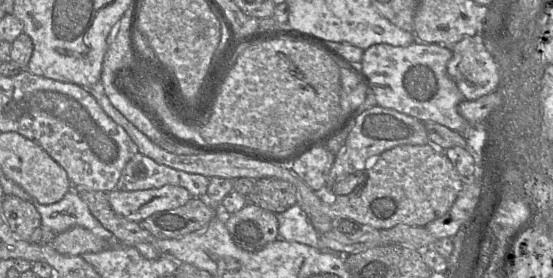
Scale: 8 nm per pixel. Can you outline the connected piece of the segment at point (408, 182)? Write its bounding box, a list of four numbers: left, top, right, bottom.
[319,143,463,230]

